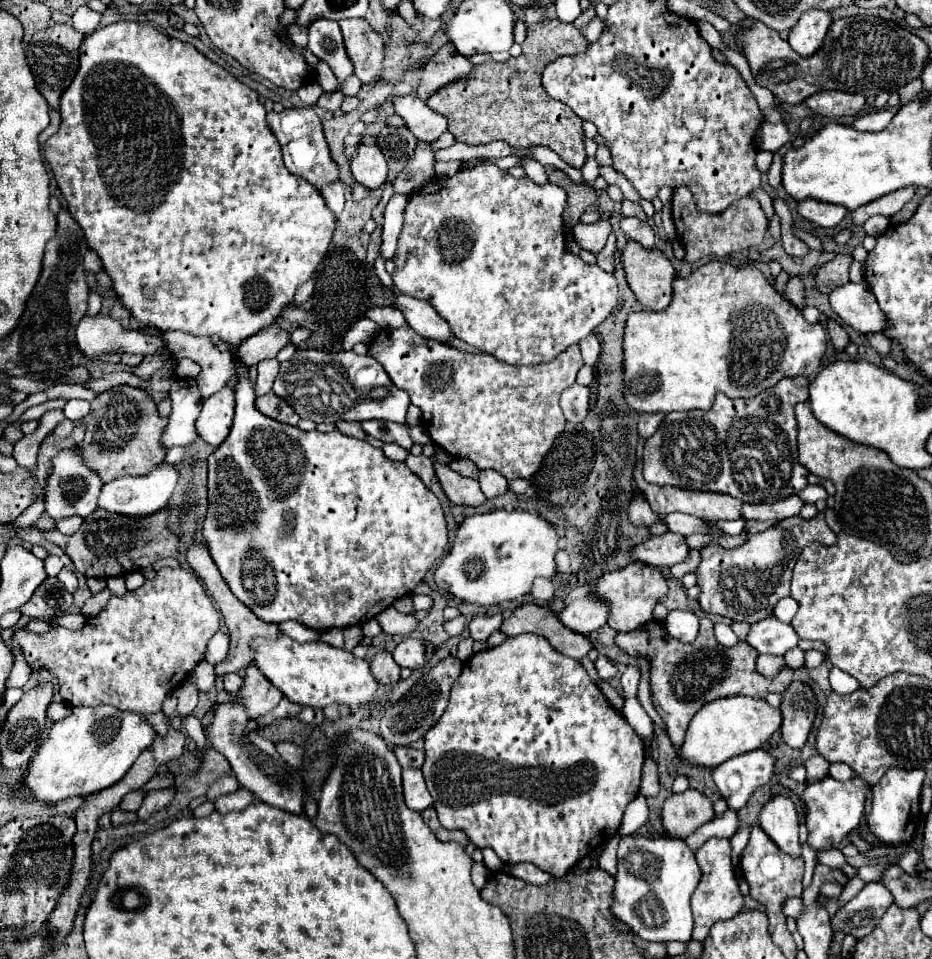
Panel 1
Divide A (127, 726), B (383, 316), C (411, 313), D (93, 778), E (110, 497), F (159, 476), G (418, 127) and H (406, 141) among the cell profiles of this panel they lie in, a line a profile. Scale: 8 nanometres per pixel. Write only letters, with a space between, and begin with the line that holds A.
A D
B
C
E F
G
H

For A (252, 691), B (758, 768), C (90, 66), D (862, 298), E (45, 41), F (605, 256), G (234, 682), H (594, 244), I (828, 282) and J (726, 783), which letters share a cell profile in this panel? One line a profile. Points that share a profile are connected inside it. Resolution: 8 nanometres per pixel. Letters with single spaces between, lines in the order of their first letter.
A
B J
C
D
E
F
G
H
I

